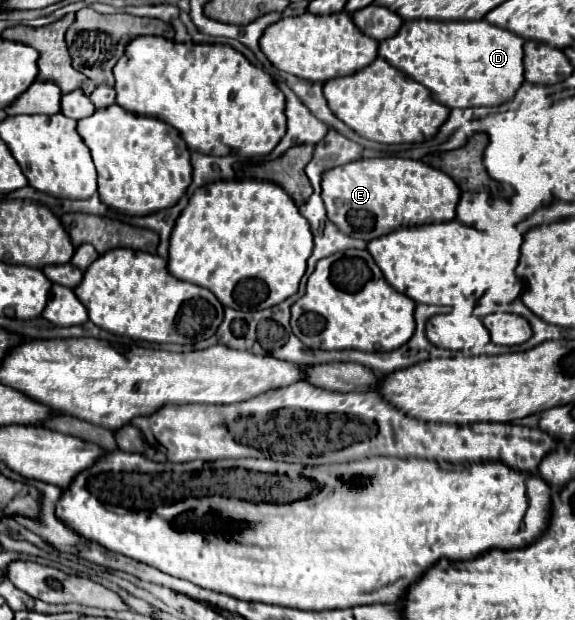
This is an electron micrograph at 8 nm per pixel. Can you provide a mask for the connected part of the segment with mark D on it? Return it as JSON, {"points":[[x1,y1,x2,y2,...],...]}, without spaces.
{"points":[[413,19,413,21,405,21,399,29,399,33,395,37,389,37,387,41,381,41,379,43,379,57,383,57,387,63,391,63,395,69,403,71,405,75,409,75,411,79,415,79,417,83,425,85,431,93,433,93,433,99,439,101,441,105,449,107,449,109,455,109,455,107,493,107,493,105,501,105,505,101,511,101,515,91,519,89,524,79,524,66,523,66,523,39,507,29,501,29,501,27,495,27,491,23,487,23,485,19,481,21,427,21,427,19]]}

